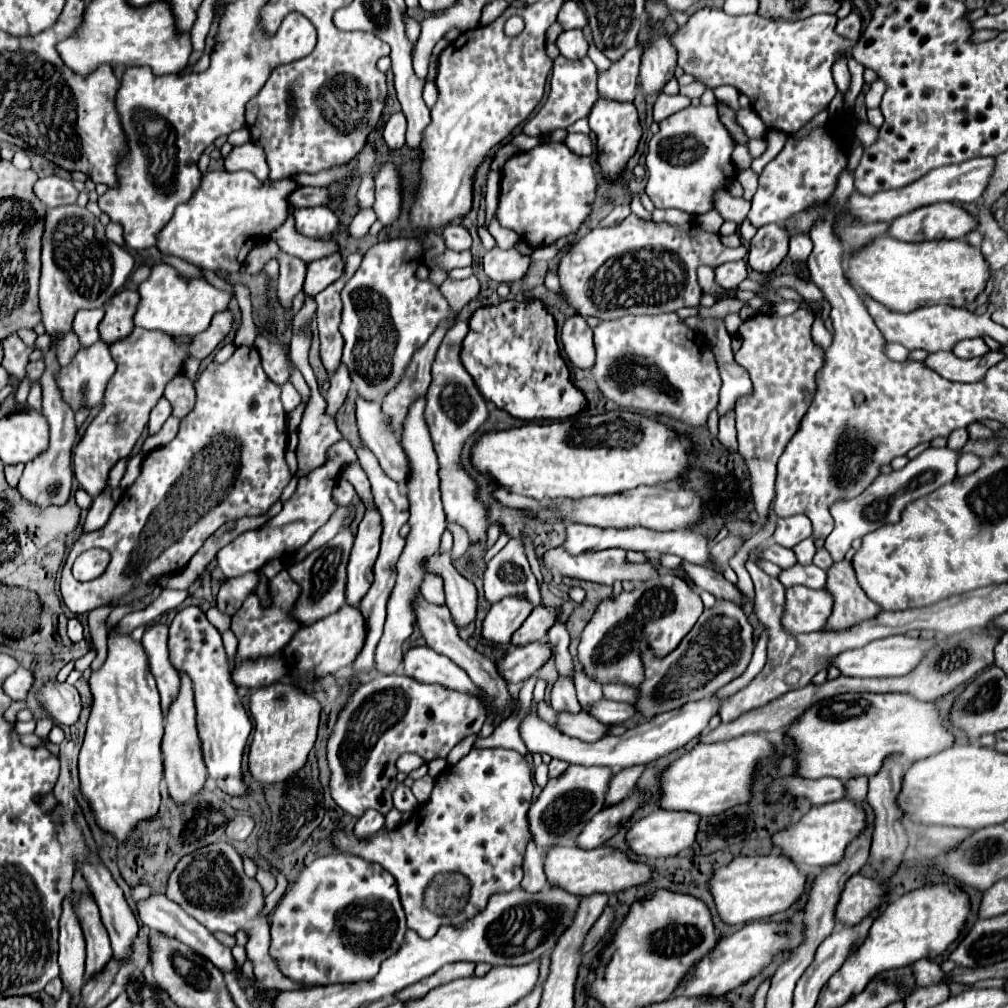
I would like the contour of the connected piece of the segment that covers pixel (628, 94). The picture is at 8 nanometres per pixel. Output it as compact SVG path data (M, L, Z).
M640 45L630 49L620 61L614 61L598 75L598 93L616 101L634 101L640 69Z

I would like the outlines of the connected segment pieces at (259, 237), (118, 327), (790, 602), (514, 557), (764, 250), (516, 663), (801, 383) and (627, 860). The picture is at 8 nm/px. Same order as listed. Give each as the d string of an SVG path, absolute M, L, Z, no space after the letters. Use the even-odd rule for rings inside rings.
M210 171L202 177L194 197L176 207L174 217L158 233L156 247L160 253L184 259L198 269L234 275L242 269L252 247L266 241L270 231L284 223L286 215L292 211L288 195L294 189L298 189L298 185L292 179L258 181L248 171Z
M118 291L110 301L104 303L104 319L100 321L100 337L108 345L128 337L134 329L132 317L136 313L140 295L136 291Z
M794 585L786 589L782 629L792 635L820 631L832 611L832 595L826 589Z
M510 539L506 547L486 563L484 597L488 603L496 603L504 597L524 597L534 607L544 605L540 585L516 539Z
M764 225L750 241L748 265L754 271L770 273L788 255L788 233L780 225Z
M540 641L524 647L516 647L502 661L498 661L498 671L508 683L522 683L536 675L538 669L554 655L550 641Z
M798 309L788 317L758 313L740 325L742 347L734 357L736 363L750 373L752 393L740 397L734 407L738 451L750 469L752 501L762 517L768 515L768 507L774 499L776 463L812 403L812 393L816 393L816 373L820 371L820 365L824 365L824 353L814 345L810 335L812 323L814 315L806 309Z
M576 845L572 847L552 847L550 853L544 859L544 871L548 877L548 883L560 885L566 891L574 895L588 897L592 893L618 893L632 887L640 887L648 883L654 875L654 869L646 863L634 861L626 851L614 849L614 847L596 847L596 849L580 849Z

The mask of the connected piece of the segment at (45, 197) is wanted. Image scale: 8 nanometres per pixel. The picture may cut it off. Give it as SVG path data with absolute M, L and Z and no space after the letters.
M56 175L38 179L34 185L34 193L48 209L60 205L72 205L78 199L78 189L72 185L72 181Z

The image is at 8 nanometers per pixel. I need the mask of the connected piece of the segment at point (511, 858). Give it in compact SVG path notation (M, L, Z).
M472 749L436 777L430 801L416 807L402 829L380 829L366 841L336 831L332 839L342 851L376 861L396 877L408 927L422 939L430 939L438 927L462 923L482 911L490 895L508 893L520 885L524 847L530 837L526 815L532 805L532 789L532 767L520 753L510 749Z

